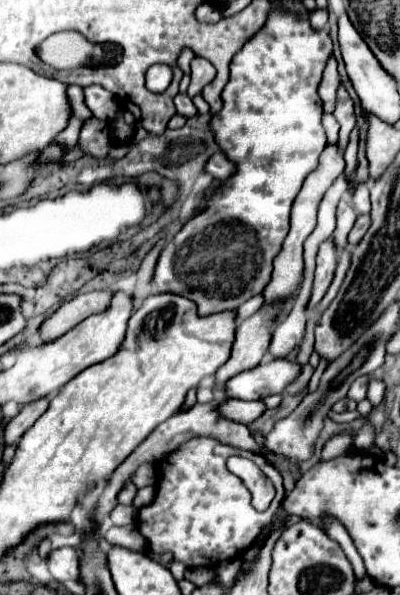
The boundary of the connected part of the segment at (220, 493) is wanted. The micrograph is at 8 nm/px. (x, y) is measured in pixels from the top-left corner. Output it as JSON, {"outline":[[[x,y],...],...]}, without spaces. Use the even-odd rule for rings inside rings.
{"outline":[[[194,438],[184,442],[160,462],[158,492],[150,506],[138,510],[138,528],[150,542],[152,552],[168,552],[188,568],[210,568],[222,560],[242,556],[252,546],[260,530],[272,522],[282,496],[282,476],[262,454],[226,446],[214,438]],[[230,456],[252,460],[272,480],[276,498],[266,512],[256,512],[252,508],[248,488],[226,468],[226,460]]]}

